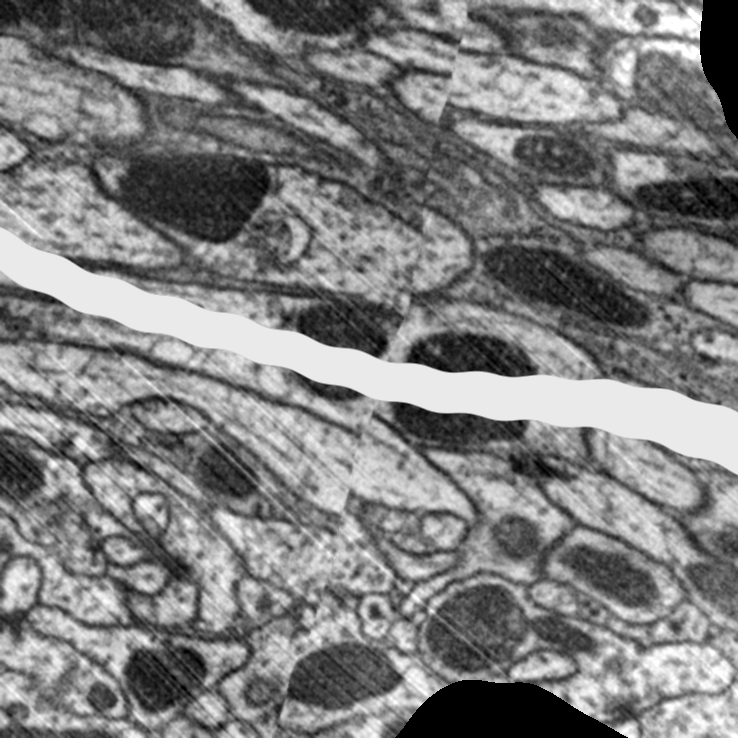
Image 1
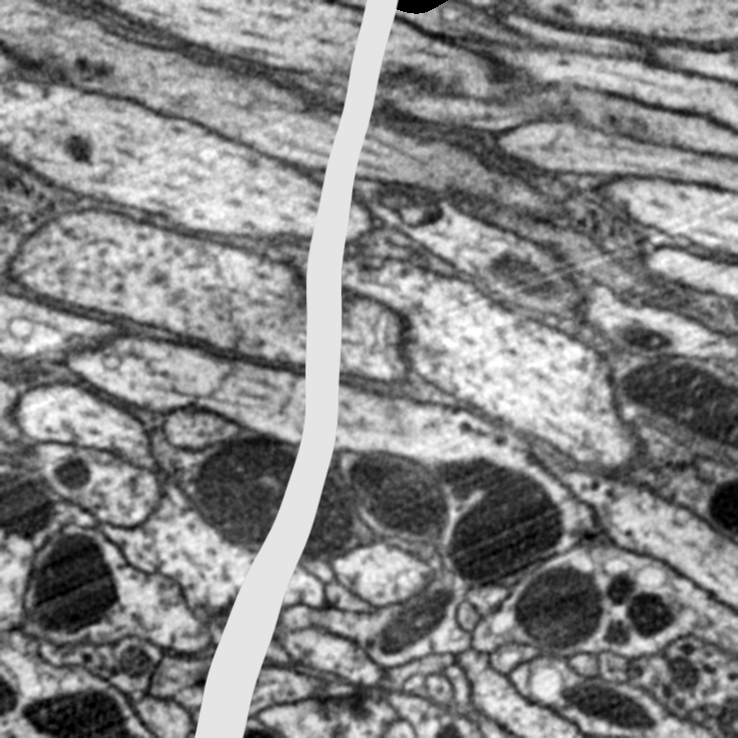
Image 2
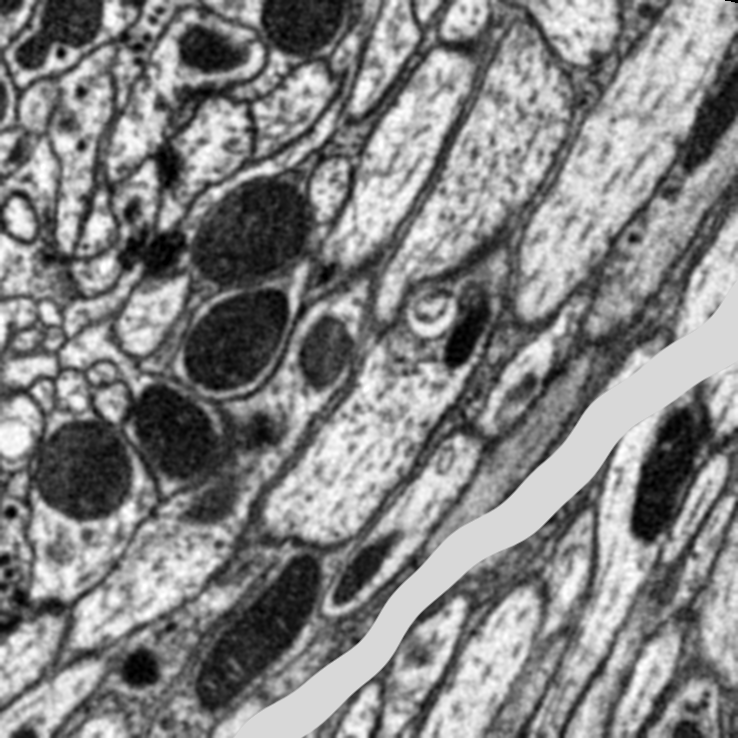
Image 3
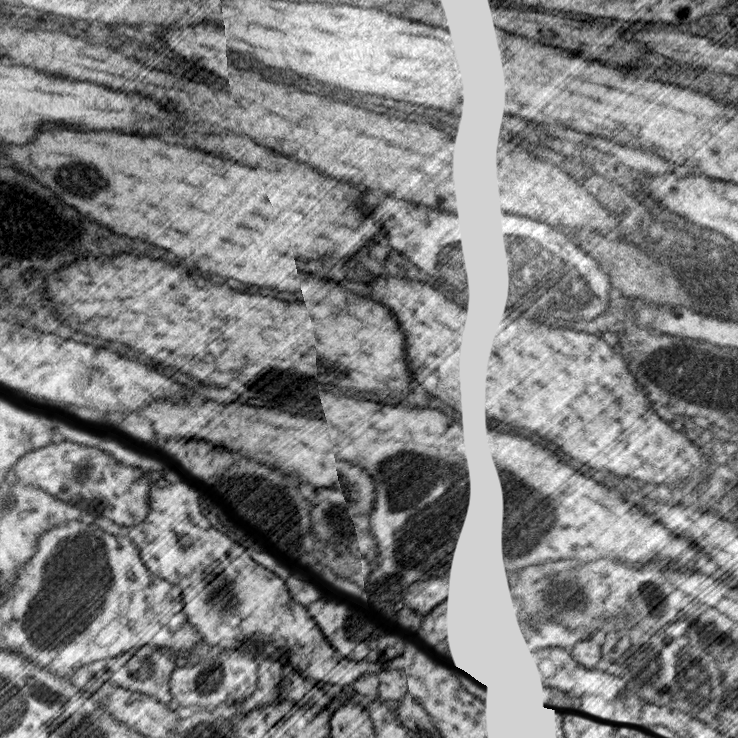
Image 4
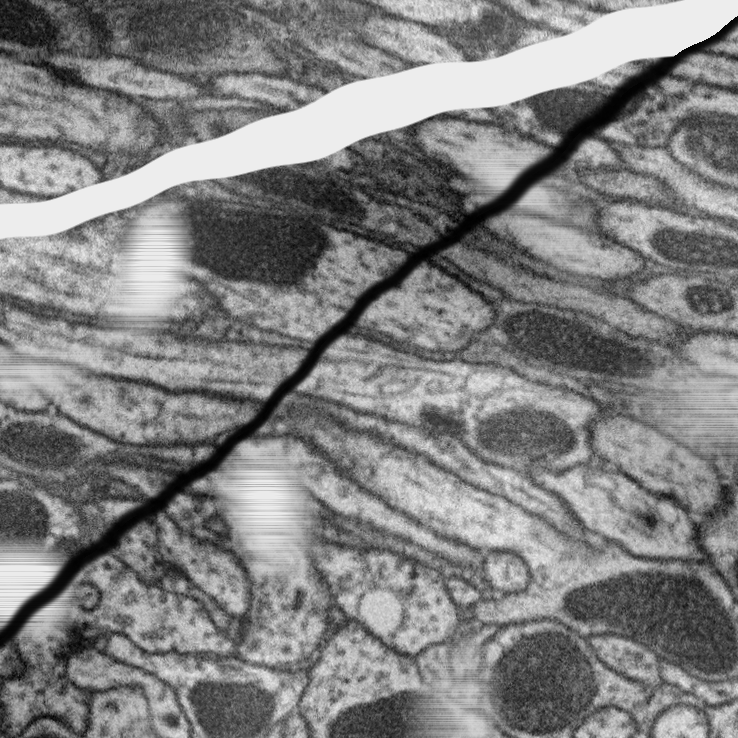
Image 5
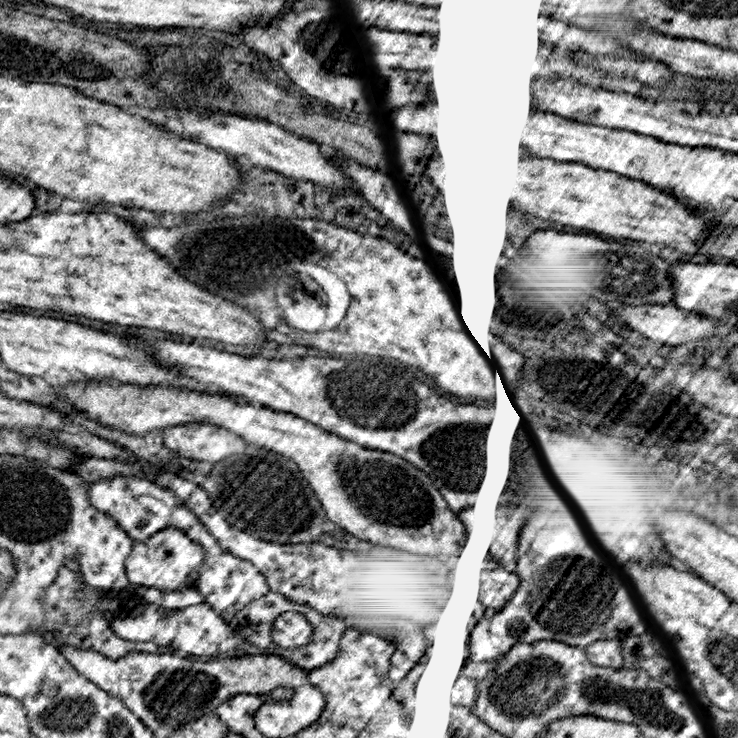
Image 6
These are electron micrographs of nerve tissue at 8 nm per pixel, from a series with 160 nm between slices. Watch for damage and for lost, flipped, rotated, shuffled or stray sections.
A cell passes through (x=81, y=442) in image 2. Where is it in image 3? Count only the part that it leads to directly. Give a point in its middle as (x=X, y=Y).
(x=394, y=37)

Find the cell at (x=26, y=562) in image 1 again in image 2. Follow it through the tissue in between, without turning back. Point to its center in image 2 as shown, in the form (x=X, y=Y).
(x=4, y=513)

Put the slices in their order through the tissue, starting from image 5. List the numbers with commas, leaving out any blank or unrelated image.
5, 1, 6, 3, 2, 4

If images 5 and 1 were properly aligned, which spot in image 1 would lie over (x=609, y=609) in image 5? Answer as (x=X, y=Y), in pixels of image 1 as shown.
(x=543, y=564)

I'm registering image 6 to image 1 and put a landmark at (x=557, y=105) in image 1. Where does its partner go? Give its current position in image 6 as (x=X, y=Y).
(x=594, y=211)

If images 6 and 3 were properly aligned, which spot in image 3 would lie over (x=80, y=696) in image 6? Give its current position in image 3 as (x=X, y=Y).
(x=88, y=23)

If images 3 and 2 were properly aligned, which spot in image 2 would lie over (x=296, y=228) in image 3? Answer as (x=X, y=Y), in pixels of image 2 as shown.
(x=242, y=456)

